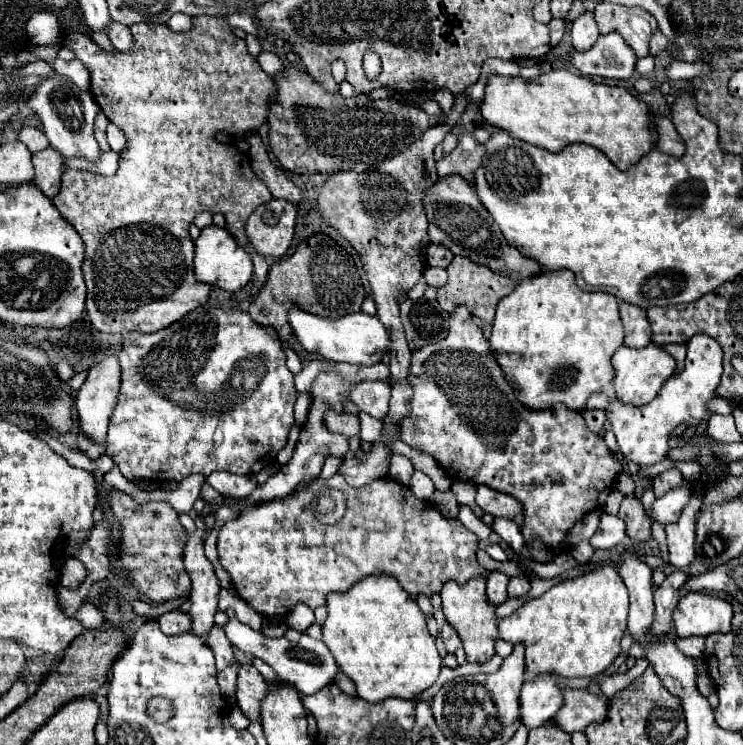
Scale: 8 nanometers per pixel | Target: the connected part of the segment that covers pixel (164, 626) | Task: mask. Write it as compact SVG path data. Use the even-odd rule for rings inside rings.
M175 608L171 612L165 612L159 616L159 626L167 636L175 636L181 632L187 632L191 628L191 616L189 612L183 612L181 608Z

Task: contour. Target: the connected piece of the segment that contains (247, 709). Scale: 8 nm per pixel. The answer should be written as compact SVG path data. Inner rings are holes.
M241 664L237 674L237 704L249 720L259 720L259 702L267 694L269 684L253 664Z

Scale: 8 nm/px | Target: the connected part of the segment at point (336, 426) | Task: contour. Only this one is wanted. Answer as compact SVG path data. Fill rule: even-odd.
M327 412L327 430L329 432L343 432L343 436L353 438L359 436L359 416L355 414L343 414L343 416L335 416L335 412Z

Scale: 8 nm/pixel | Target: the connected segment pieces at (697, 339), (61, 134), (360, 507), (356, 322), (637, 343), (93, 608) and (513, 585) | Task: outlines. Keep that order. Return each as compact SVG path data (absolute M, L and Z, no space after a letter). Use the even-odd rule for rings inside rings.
M697 334L691 338L691 342L687 342L685 368L681 370L681 374L673 374L667 378L667 382L663 382L659 396L655 396L651 404L633 408L633 404L619 404L615 396L609 400L609 406L605 408L607 422L627 462L633 462L641 468L655 466L667 460L671 434L679 426L697 428L701 422L709 422L711 412L707 404L709 400L715 398L715 392L721 382L721 356L723 356L721 346L713 338L705 334Z
M53 76L37 86L37 90L29 98L29 104L43 122L43 132L49 138L49 146L59 152L65 162L69 162L71 158L85 158L95 164L99 160L99 144L93 136L93 122L99 106L95 104L91 92L79 90L65 76Z
M339 474L319 482L319 486L337 488L347 496L345 516L331 526L317 520L313 512L315 486L309 486L289 494L287 498L243 510L237 520L225 522L219 530L219 560L229 572L235 592L259 614L265 614L267 618L289 614L299 600L309 608L323 606L327 592L347 592L355 582L369 574L395 574L411 598L417 598L417 594L431 596L439 592L447 580L465 584L473 576L489 574L477 564L475 558L477 536L469 532L457 518L441 516L431 502L419 500L407 486L393 482L391 478L377 478L363 488L351 488Z
M291 306L289 324L299 344L305 348L305 352L321 354L335 362L351 362L351 364L367 366L367 364L379 362L383 354L389 350L389 334L385 326L375 316L369 316L363 312L355 312L355 314L347 314L347 316L331 320L331 318L305 312L299 306Z
M621 302L619 314L625 328L625 344L633 348L641 348L651 342L651 326L647 320L647 310L635 308L627 302Z
M83 602L83 606L75 612L75 620L79 620L83 628L101 628L105 622L105 616L103 616L101 606L93 602Z
M509 578L509 586L507 586L509 598L525 596L529 590L531 590L531 584L529 584L527 578Z

